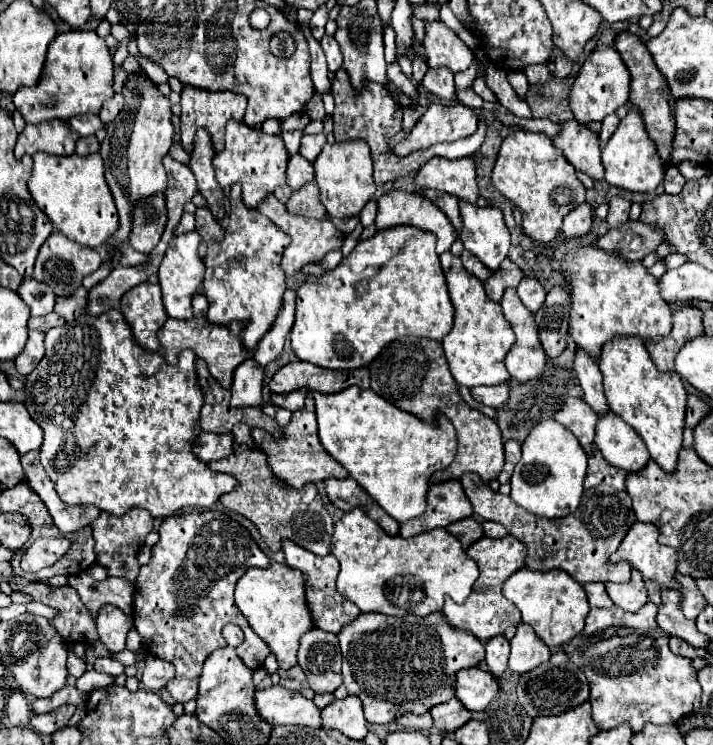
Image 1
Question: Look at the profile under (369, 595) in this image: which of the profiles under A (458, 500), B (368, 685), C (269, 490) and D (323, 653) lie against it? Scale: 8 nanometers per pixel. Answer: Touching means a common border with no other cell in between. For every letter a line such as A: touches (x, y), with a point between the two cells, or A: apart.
A: touches (421, 533)
B: touches (400, 616)
C: touches (331, 538)
D: apart

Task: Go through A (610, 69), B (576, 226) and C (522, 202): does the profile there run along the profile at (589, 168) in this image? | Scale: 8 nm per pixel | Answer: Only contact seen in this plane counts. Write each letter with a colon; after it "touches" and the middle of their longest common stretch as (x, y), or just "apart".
A: touches (579, 121)
B: apart
C: touches (563, 155)

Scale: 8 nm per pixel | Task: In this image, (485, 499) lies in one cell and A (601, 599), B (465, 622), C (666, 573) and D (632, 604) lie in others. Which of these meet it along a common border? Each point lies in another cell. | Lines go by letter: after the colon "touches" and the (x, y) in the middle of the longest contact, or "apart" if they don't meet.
A: touches (593, 582)
B: touches (524, 546)
C: touches (620, 543)
D: touches (621, 583)

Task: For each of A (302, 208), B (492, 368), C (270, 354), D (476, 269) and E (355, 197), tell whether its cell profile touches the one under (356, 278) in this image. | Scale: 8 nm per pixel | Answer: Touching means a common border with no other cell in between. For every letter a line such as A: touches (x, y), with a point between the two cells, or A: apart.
A: apart
B: touches (449, 296)
C: touches (294, 316)
D: apart
E: apart

